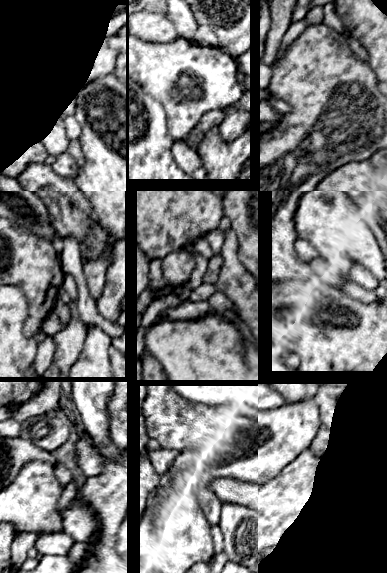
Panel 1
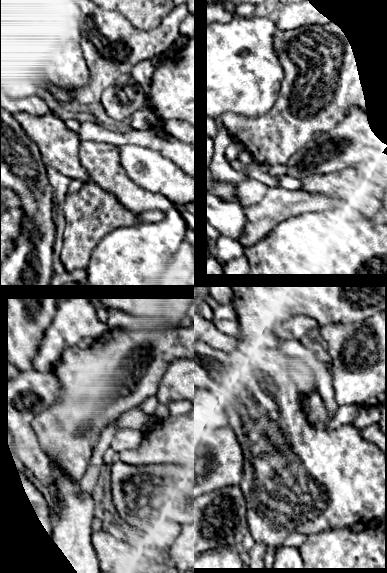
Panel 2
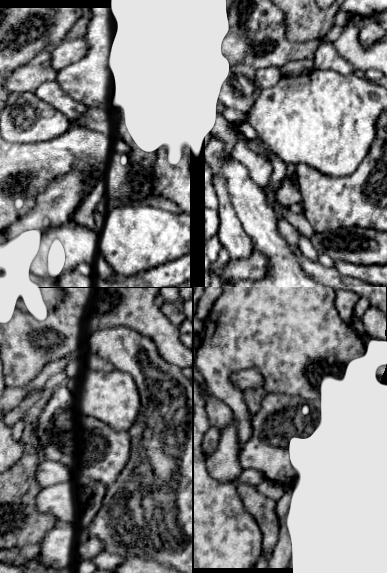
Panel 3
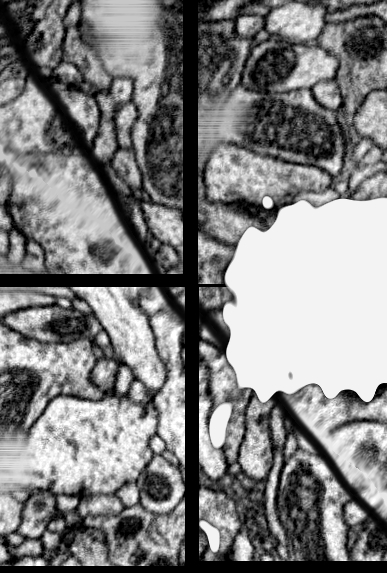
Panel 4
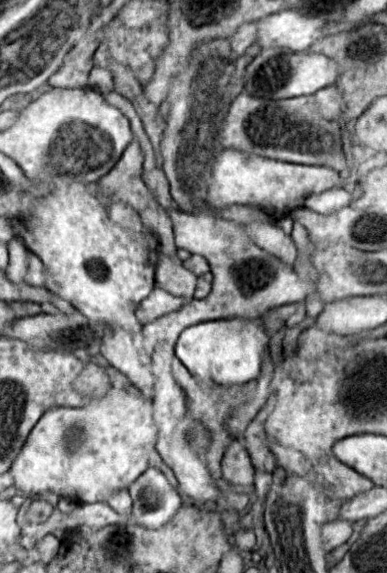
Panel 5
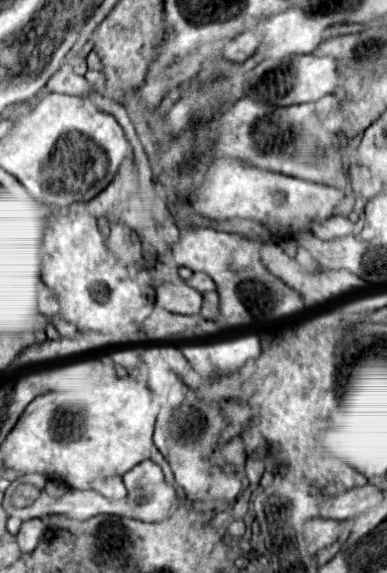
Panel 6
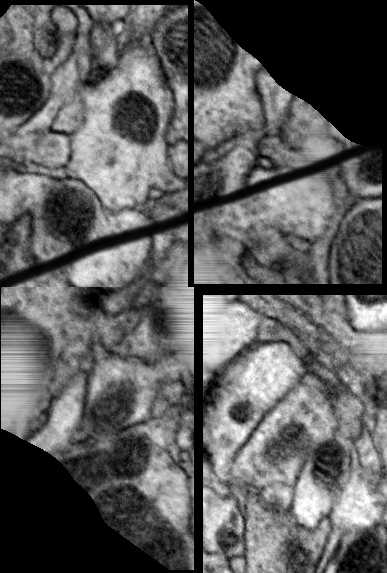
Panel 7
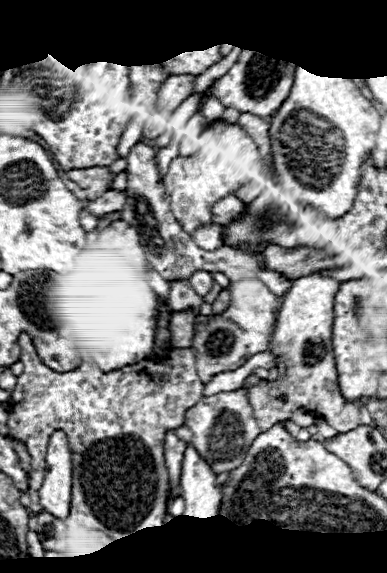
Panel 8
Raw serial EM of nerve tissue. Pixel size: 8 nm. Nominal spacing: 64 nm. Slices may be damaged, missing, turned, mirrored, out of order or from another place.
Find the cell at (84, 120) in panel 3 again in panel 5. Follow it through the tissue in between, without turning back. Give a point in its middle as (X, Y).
(293, 462)

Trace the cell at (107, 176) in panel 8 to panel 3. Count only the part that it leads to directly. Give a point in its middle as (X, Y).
(287, 194)

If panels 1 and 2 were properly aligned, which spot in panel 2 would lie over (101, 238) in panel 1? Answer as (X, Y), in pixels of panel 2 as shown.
(281, 216)

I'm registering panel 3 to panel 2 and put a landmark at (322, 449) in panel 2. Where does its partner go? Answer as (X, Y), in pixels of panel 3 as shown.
(202, 495)

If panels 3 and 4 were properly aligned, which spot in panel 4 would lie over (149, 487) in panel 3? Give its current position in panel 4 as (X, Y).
(203, 84)

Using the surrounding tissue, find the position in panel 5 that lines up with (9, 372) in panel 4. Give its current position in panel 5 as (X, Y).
(2, 382)

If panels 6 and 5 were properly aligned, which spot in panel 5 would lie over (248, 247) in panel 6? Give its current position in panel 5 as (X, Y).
(245, 232)

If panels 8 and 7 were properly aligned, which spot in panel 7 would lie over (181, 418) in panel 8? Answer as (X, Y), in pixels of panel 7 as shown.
(94, 355)

